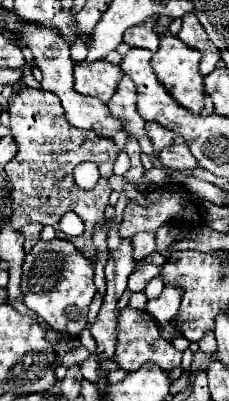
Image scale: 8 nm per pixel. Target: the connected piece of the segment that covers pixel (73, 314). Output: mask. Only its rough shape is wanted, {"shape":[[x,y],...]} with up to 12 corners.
{"shape":[[38,240],[22,264],[22,302],[78,338],[94,266],[68,240]]}

